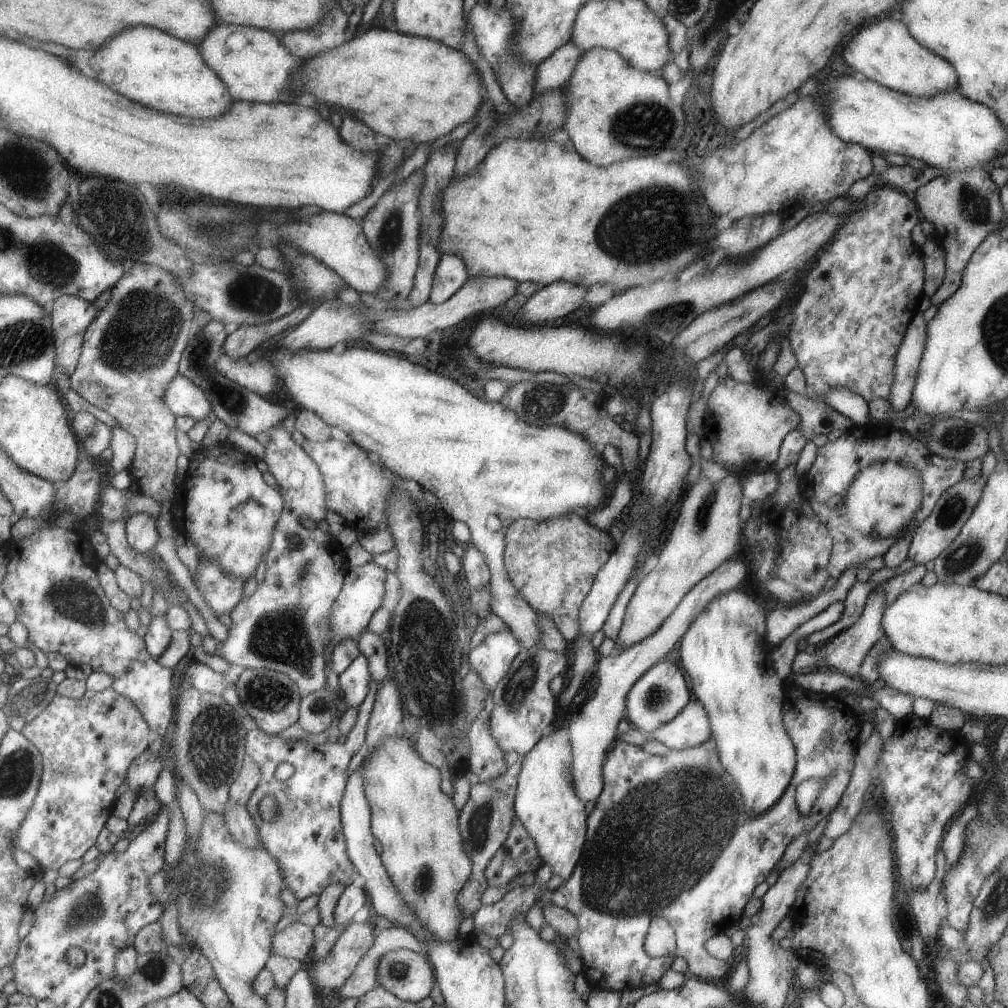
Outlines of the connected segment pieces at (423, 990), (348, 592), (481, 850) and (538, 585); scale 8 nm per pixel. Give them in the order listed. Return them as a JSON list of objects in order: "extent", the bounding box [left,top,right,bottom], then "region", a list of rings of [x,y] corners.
[{"extent":[377,949,435,1003],"region":[[[409,949],[386,952],[377,965],[377,980],[394,997],[412,1003],[427,997],[435,986],[429,962]]]},{"extent":[328,562,385,648],"region":[[[373,562],[365,563],[356,567],[349,567],[349,572],[341,587],[340,594],[331,610],[331,639],[328,640],[328,648],[332,648],[343,639],[350,638],[357,642],[360,634],[368,626],[369,619],[381,606],[384,593],[385,570],[376,566]]]},{"extent":[456,751,523,918],"region":[[[515,751],[504,753],[505,772],[496,779],[473,783],[469,787],[468,799],[458,811],[462,851],[472,862],[469,878],[456,896],[458,907],[465,918],[471,916],[480,907],[479,898],[488,885],[484,877],[485,867],[510,831],[512,818],[515,817],[513,812],[514,792],[522,760],[523,757]]]},{"extent":[503,513,615,644],"region":[[[572,513],[542,521],[520,518],[507,525],[503,562],[509,582],[517,594],[538,614],[553,621],[571,644],[578,627],[578,612],[598,568],[615,549],[609,533]]]}]

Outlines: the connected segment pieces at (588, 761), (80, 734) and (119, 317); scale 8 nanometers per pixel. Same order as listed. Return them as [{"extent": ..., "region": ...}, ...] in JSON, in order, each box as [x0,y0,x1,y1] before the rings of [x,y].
[{"extent":[568,558,747,802],"region":[[[728,558],[713,569],[706,577],[694,584],[687,594],[679,601],[675,610],[661,623],[661,626],[644,641],[633,646],[601,656],[598,660],[598,685],[594,695],[585,701],[579,709],[574,709],[568,722],[568,737],[571,747],[571,776],[576,795],[584,802],[595,800],[602,791],[602,764],[606,752],[615,742],[618,722],[625,716],[625,695],[631,685],[653,664],[662,660],[667,652],[676,648],[675,642],[687,630],[688,624],[701,612],[701,609],[719,593],[735,589],[745,578],[747,566],[739,558]]]},{"extent":[13,686,154,868],"region":[[[112,686],[102,691],[88,691],[80,699],[55,695],[53,702],[35,720],[25,725],[22,733],[38,745],[44,756],[44,773],[40,793],[13,844],[32,854],[44,868],[61,868],[61,864],[83,858],[95,844],[111,818],[114,804],[123,789],[130,764],[143,754],[154,733],[144,713],[132,698],[117,692]]]},{"extent":[69,264,196,500],"region":[[[135,264],[129,270],[130,273],[111,290],[108,303],[89,325],[79,366],[69,378],[71,388],[91,404],[112,414],[120,426],[138,440],[138,451],[130,472],[143,494],[155,500],[157,497],[169,499],[177,486],[177,458],[182,452],[177,436],[178,416],[169,408],[164,396],[168,384],[180,374],[180,362],[196,326],[194,304],[180,280],[160,265]]]}]

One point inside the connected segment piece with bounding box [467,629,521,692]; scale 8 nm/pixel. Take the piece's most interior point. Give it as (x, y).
(490, 659)

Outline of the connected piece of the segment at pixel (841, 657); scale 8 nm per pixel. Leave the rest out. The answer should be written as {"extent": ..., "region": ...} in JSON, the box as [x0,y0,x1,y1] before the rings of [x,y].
{"extent":[823,592,883,677],"region":[[[871,592],[859,620],[823,642],[823,660],[827,660],[831,670],[850,677],[859,676],[863,657],[882,638],[880,620],[883,611],[883,595]]]}

